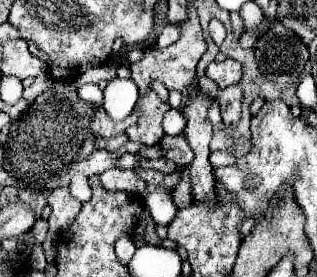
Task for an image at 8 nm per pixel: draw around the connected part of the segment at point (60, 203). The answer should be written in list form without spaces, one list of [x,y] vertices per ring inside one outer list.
[[[64,186],[64,188],[56,188],[56,190],[52,190],[52,194],[48,194],[48,206],[52,208],[52,214],[48,218],[50,232],[56,234],[60,230],[66,230],[74,222],[82,204],[78,200],[74,200],[68,192],[68,186]]]

